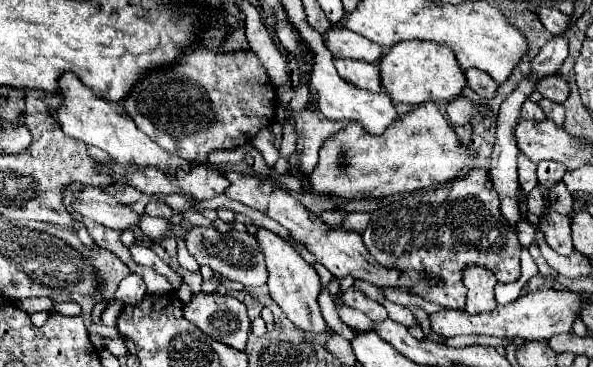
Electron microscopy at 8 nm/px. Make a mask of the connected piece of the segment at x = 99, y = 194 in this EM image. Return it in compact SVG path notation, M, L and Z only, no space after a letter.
M84 188L78 200L72 202L72 208L82 218L90 218L98 224L104 224L112 230L128 230L138 226L140 214L136 214L130 206L120 204L114 196L98 190L98 188Z

